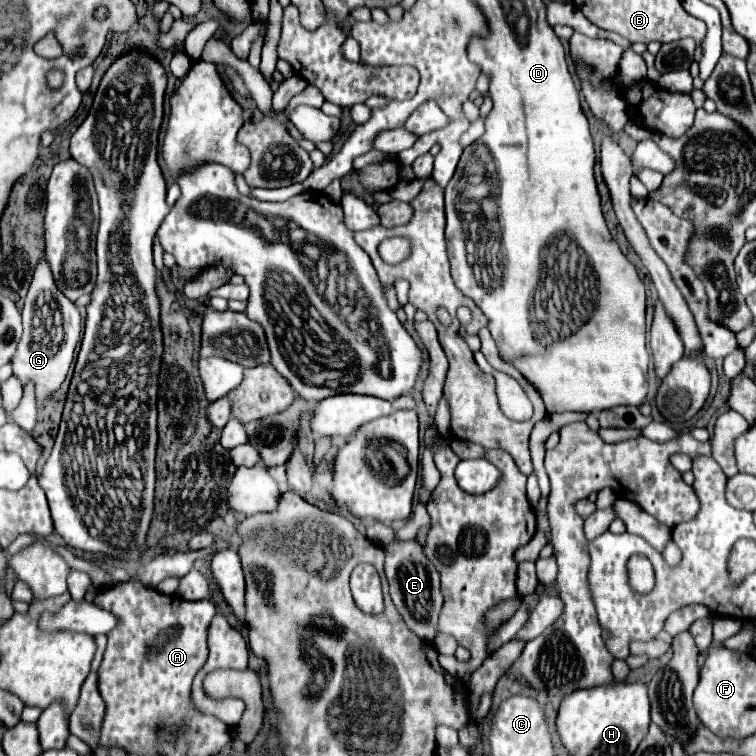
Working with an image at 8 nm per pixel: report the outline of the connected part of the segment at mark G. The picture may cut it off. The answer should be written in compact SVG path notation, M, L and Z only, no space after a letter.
M41 260L35 268L35 274L33 274L33 280L29 286L29 294L27 294L25 306L23 306L23 338L11 360L13 376L17 376L21 380L21 384L33 382L37 410L43 410L47 400L63 384L79 338L81 338L79 310L65 294L59 292L59 288L53 282L47 262Z

